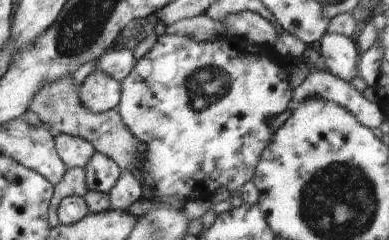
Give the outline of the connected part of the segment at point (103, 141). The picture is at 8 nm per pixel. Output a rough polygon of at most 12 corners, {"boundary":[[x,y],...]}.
{"boundary":[[71,75],[46,84],[29,109],[49,128],[87,140],[138,173],[139,140],[117,109],[80,103]]}

